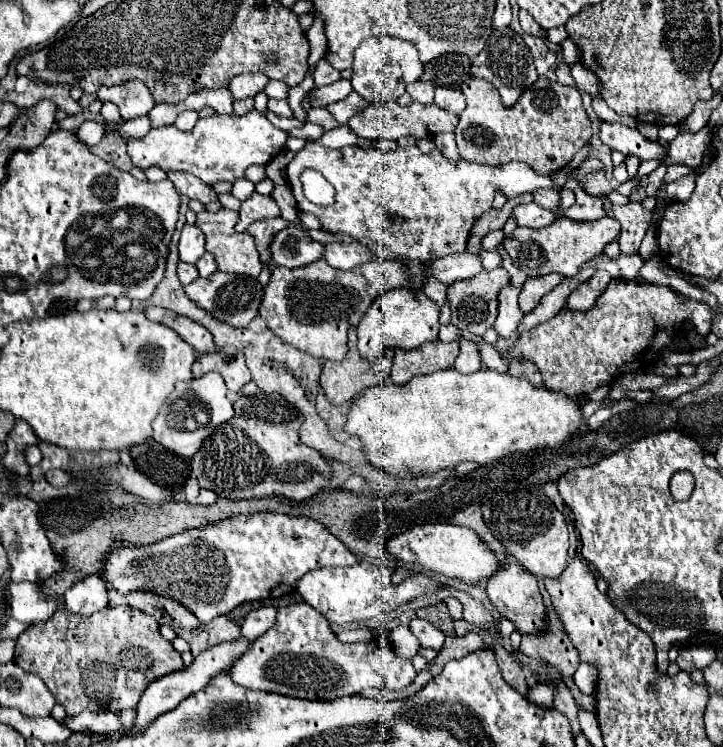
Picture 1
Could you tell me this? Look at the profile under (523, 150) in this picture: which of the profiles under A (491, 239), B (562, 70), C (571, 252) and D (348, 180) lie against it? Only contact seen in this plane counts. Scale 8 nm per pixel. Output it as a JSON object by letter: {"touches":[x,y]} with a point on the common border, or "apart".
{"A":"apart","B":{"touches":[565,85]},"C":"apart","D":{"touches":[506,163]}}

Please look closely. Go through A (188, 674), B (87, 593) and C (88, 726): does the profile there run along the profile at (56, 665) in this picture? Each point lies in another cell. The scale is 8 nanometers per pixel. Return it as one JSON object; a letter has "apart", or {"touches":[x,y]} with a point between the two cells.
{"A":{"touches":[155,680]},"B":{"touches":[84,615]},"C":{"touches":[93,712]}}

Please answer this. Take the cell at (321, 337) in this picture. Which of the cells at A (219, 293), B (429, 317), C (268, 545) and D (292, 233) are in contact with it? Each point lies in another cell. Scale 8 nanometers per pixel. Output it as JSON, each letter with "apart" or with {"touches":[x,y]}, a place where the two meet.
{"A":{"touches":[261,301]},"B":{"touches":[375,300]},"C":"apart","D":{"touches":[297,266]}}

